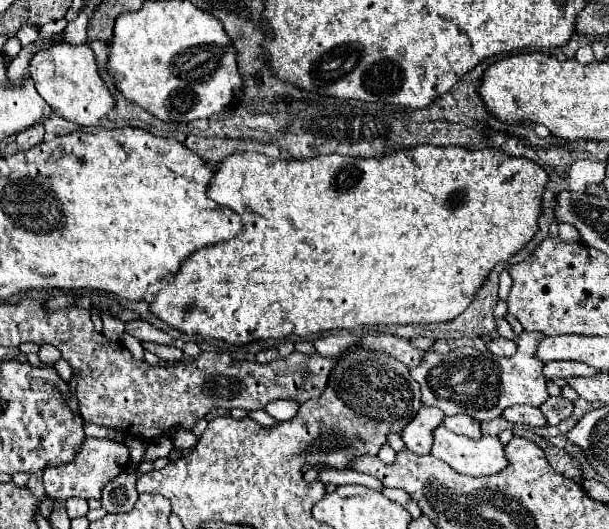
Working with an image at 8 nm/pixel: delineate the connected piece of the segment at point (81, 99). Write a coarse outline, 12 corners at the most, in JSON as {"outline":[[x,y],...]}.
{"outline":[[57,42],[31,58],[39,96],[97,126],[117,104],[95,54]]}

